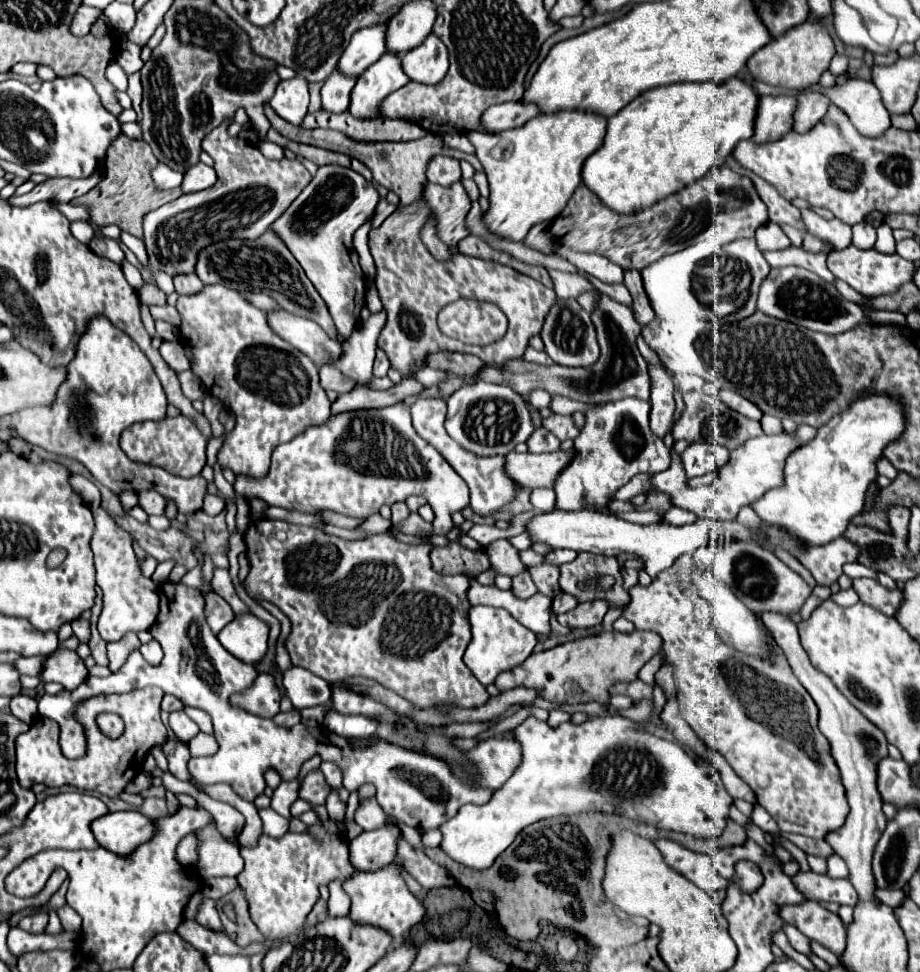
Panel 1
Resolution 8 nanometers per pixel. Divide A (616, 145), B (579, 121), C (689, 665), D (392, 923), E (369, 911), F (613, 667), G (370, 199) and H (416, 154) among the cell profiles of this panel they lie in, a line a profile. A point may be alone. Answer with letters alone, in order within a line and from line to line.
A
B
C
D E
F
G
H

